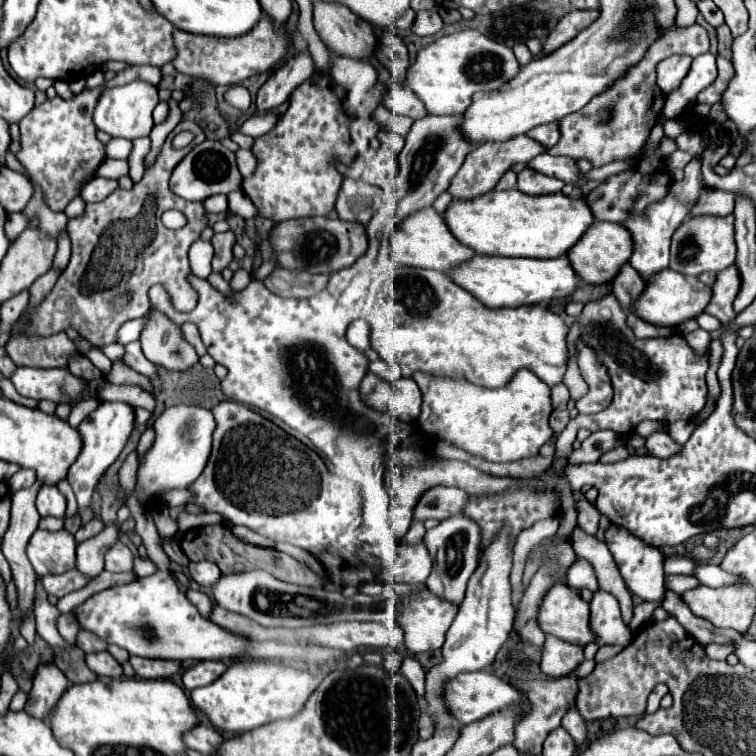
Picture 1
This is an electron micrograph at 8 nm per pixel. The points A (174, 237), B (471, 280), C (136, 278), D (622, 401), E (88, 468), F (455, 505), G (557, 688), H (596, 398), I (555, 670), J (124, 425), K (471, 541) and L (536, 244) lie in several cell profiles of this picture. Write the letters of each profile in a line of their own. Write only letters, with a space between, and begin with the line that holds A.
A C
B
D
E J
F
G
H
I
K
L

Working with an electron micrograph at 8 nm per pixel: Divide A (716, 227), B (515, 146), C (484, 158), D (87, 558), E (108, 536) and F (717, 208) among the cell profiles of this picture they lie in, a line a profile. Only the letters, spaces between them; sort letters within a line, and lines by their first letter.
A
B C
D E
F

